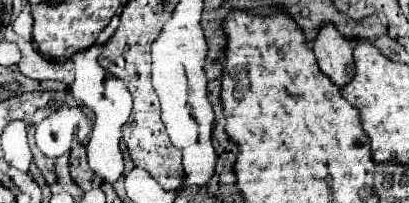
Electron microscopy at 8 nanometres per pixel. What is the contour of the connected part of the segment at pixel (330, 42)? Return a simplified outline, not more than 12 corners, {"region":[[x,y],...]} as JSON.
{"region":[[333,25],[313,41],[321,71],[341,89],[355,73],[353,43]]}

